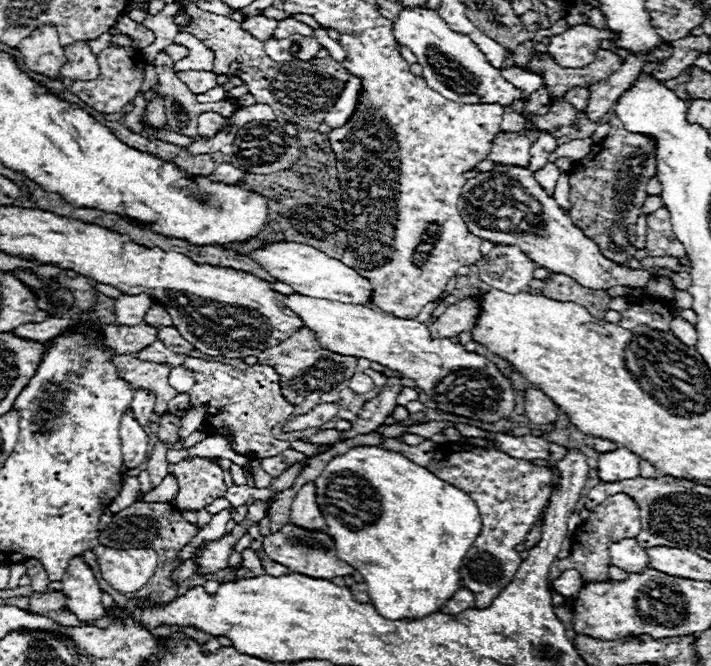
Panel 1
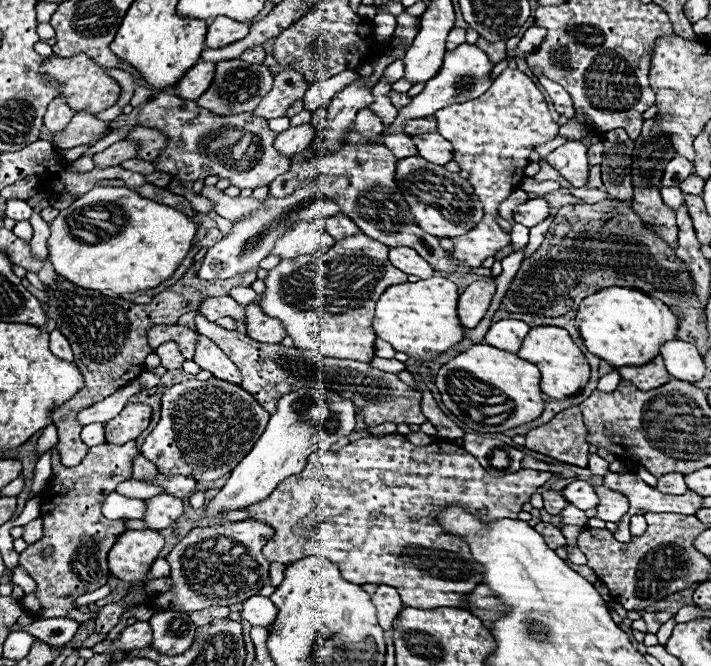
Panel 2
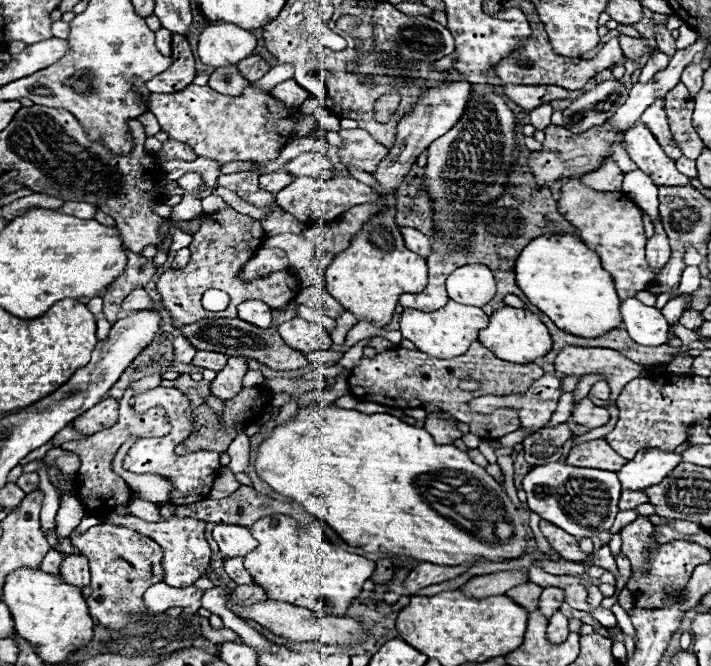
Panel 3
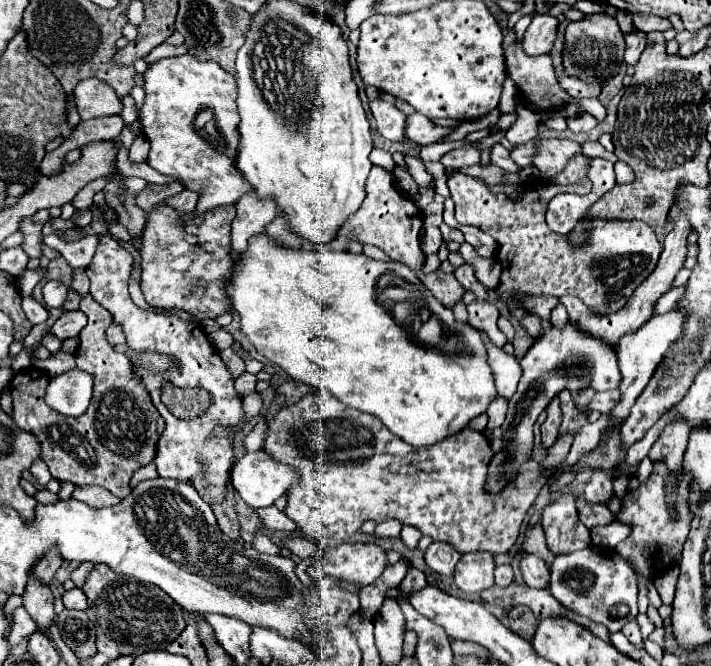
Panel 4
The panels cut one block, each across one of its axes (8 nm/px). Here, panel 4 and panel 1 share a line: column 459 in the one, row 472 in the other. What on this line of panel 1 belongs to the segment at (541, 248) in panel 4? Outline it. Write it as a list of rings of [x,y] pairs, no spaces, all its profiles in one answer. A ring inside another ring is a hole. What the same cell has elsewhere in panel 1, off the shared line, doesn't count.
[[[192,458],[174,464],[174,472],[180,484],[176,508],[200,510],[226,494],[222,470],[210,458]]]

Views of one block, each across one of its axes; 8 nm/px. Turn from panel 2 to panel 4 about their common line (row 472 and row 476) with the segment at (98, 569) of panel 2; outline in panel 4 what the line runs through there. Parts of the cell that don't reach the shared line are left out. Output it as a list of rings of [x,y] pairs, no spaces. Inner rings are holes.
[[[90,294],[82,298],[80,310],[88,316],[88,324],[80,332],[80,346],[76,350],[76,360],[80,370],[94,374],[94,394],[92,394],[88,410],[82,416],[70,418],[70,420],[68,416],[62,416],[56,410],[52,410],[48,404],[44,404],[44,392],[40,392],[40,386],[36,386],[36,382],[30,382],[30,368],[26,368],[16,372],[10,382],[10,394],[14,404],[12,420],[20,430],[30,432],[38,438],[40,460],[48,464],[52,478],[62,482],[72,482],[76,486],[88,486],[88,484],[104,486],[118,498],[126,498],[132,492],[130,488],[132,474],[140,466],[146,466],[156,456],[156,442],[164,430],[164,420],[154,408],[148,390],[142,388],[136,374],[132,372],[132,364],[128,362],[128,358],[116,352],[114,346],[106,340],[106,328],[112,324],[110,312],[106,308],[100,308],[100,304],[96,304],[96,300],[90,298]]]

